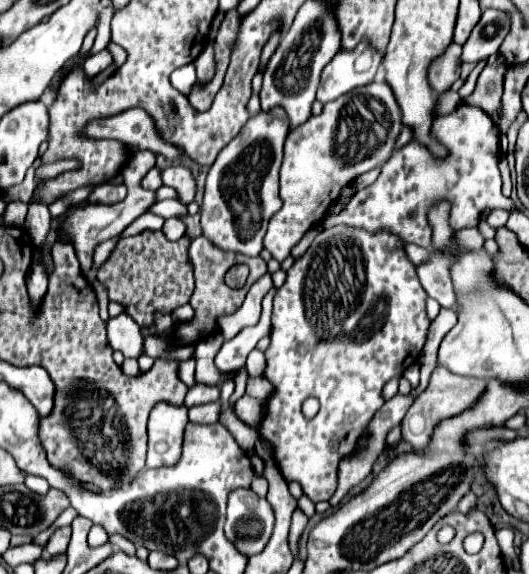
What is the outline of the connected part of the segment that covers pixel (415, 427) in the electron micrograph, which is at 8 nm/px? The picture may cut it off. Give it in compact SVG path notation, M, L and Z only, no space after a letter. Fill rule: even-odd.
M436 366L436 370L430 376L428 388L414 400L414 404L408 408L406 416L400 422L402 428L402 440L410 442L416 450L424 450L428 446L428 438L434 430L434 426L450 416L460 414L464 408L472 406L476 402L476 398L480 396L480 392L484 392L486 388L486 380L480 378L468 378L468 376L456 376L452 372L448 372L446 368Z

